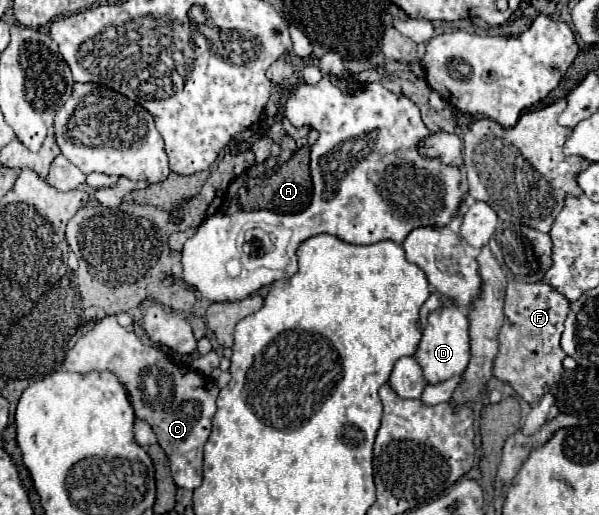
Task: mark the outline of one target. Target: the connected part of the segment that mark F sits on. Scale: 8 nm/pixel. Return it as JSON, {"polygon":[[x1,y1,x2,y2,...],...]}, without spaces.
{"polygon":[[509,281,507,285,507,297,505,297,505,323,499,331,499,353,493,365,493,375,503,381,509,383,515,393,527,403,533,405,541,399,541,395,545,395,547,387,551,387,557,379,561,379,563,375,563,359,565,353,559,345,561,333,563,333,563,321,569,313,569,303,567,299,557,293,553,287,545,285,545,283,517,283,517,281]]}

